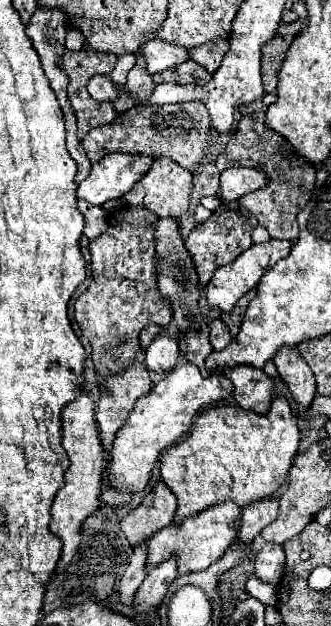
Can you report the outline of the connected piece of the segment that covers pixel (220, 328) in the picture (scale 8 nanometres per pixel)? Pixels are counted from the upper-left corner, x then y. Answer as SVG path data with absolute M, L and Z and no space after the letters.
M215 318L209 322L209 330L211 330L211 346L215 348L216 351L221 351L223 348L227 348L233 340L233 336L229 334L229 328L227 324L221 320L221 318Z

